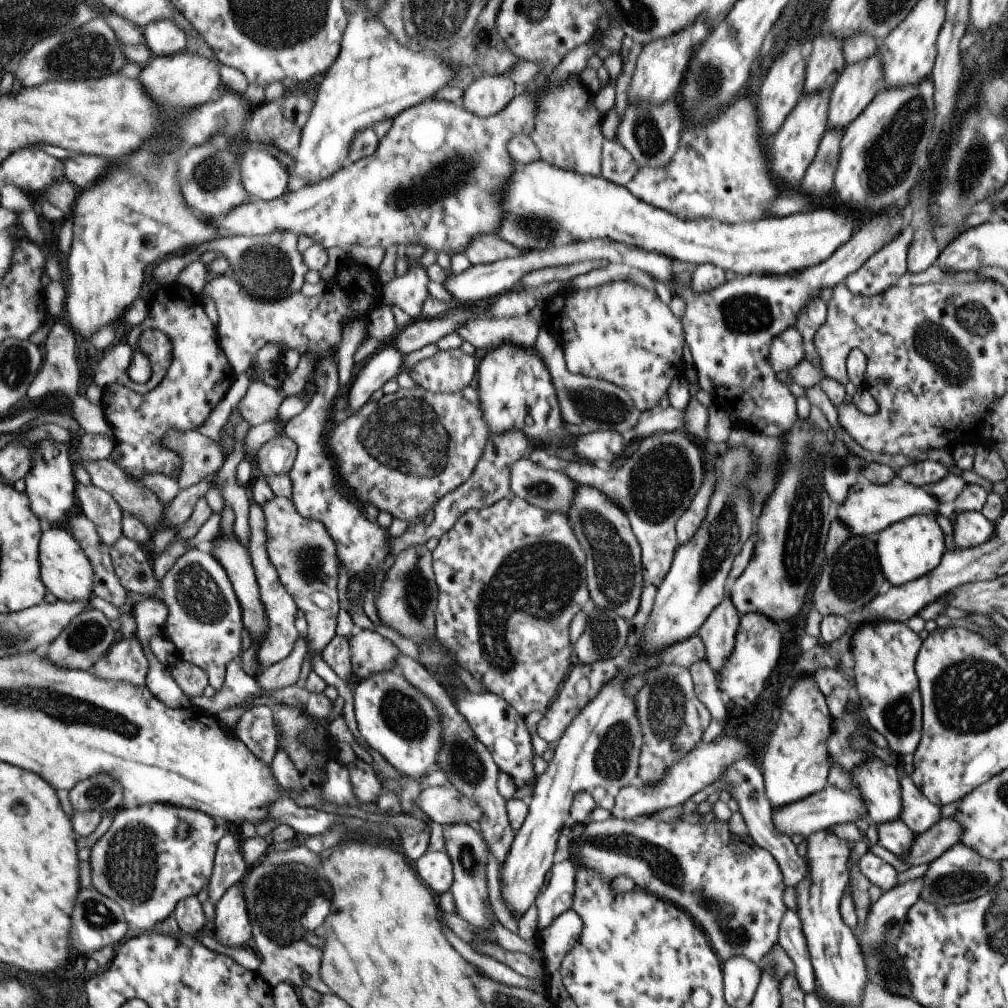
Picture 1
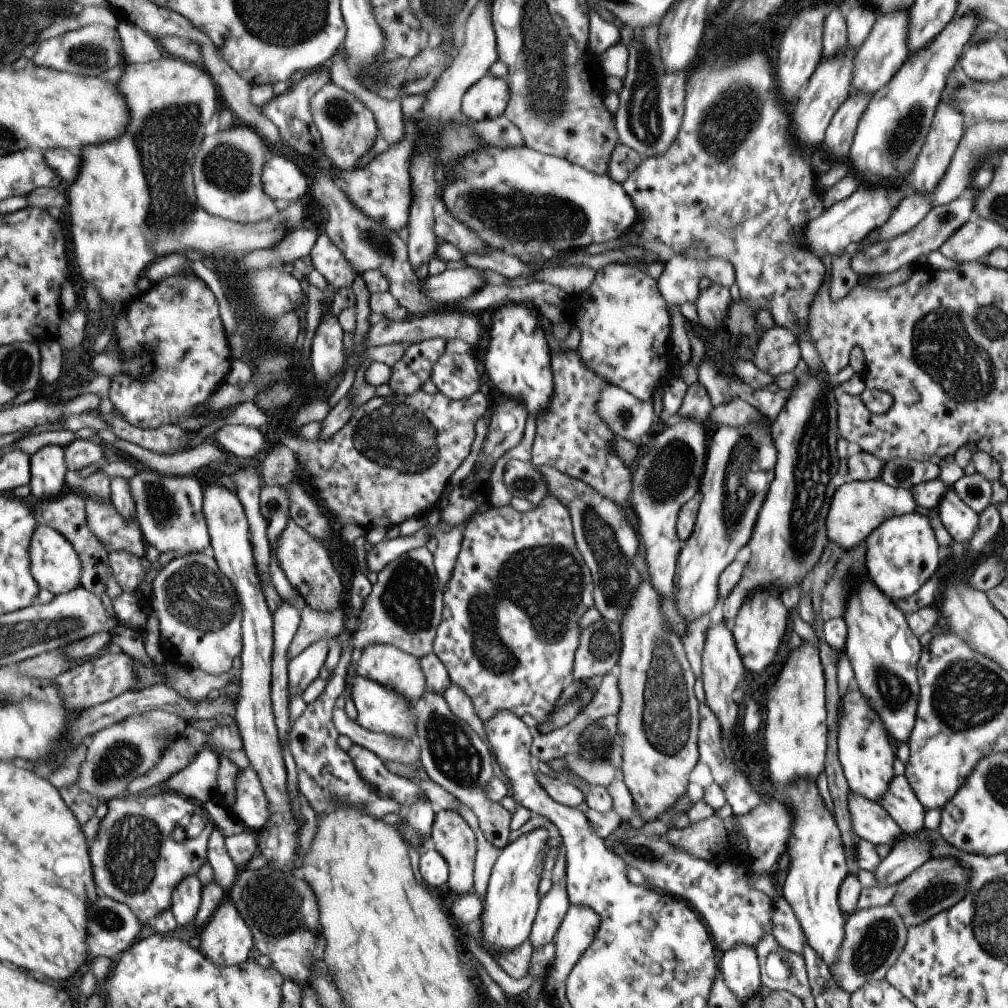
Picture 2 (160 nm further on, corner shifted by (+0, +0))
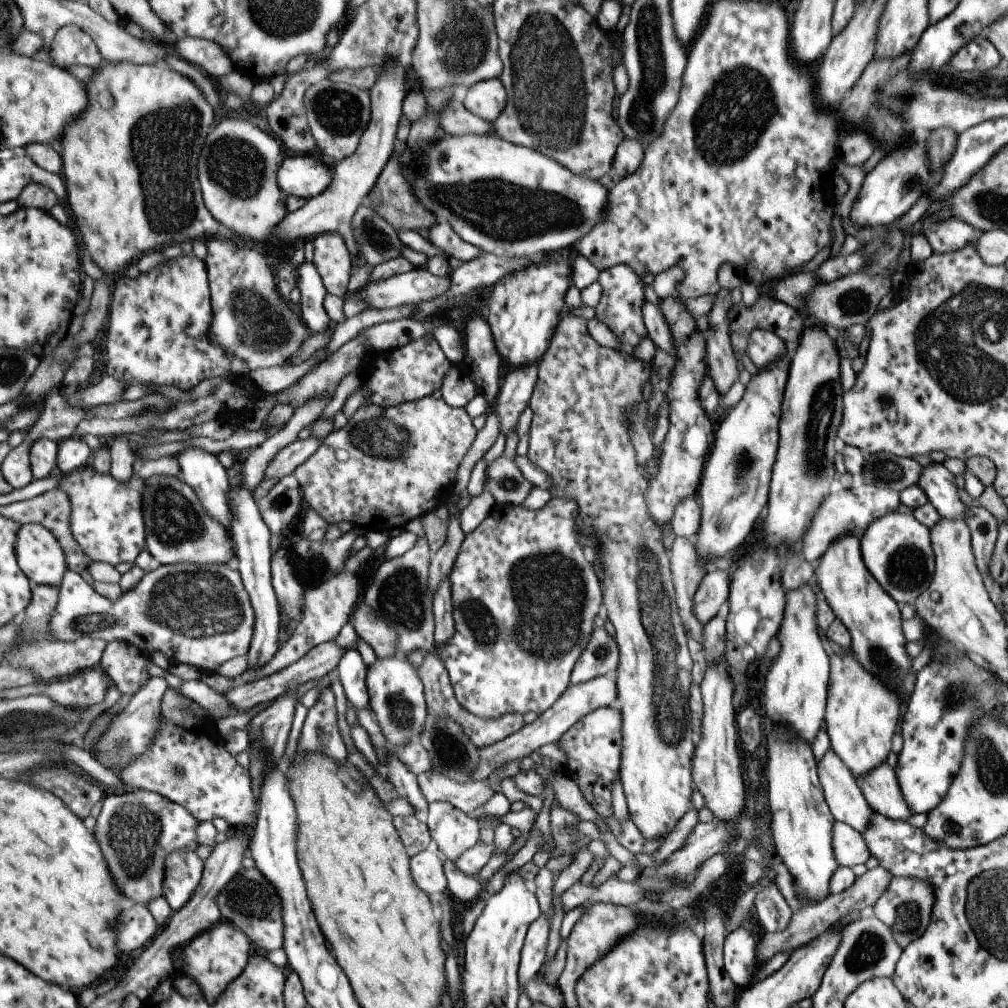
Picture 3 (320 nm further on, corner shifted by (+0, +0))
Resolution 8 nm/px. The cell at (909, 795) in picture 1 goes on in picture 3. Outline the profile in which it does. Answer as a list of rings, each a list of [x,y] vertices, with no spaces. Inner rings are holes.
[[[887,763],[857,777],[856,784],[872,811],[902,821],[911,815],[901,796],[894,769]]]

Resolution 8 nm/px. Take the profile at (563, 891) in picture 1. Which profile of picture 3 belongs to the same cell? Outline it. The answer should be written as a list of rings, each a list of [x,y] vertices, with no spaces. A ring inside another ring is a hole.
[[[540,914],[527,927],[517,969],[519,985],[525,985],[531,981],[539,971],[539,968],[541,968],[541,965],[544,964],[549,923],[549,920],[543,914]]]

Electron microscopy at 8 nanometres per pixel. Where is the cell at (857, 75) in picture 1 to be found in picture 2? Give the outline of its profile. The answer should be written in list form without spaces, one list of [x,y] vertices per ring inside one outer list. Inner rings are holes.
[[[890,10],[877,15],[865,40],[860,44],[854,56],[852,68],[852,90],[873,94],[879,90],[908,57],[908,10]]]

